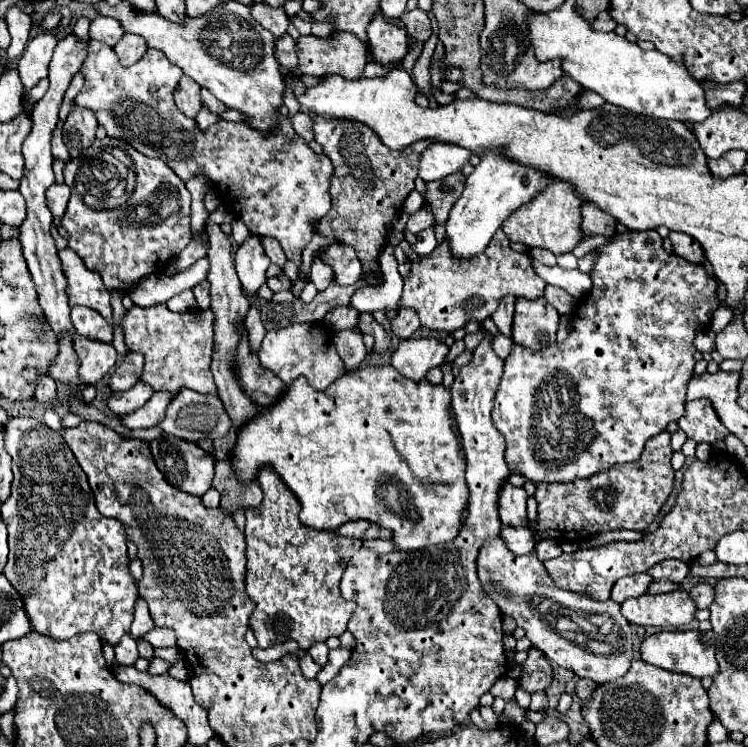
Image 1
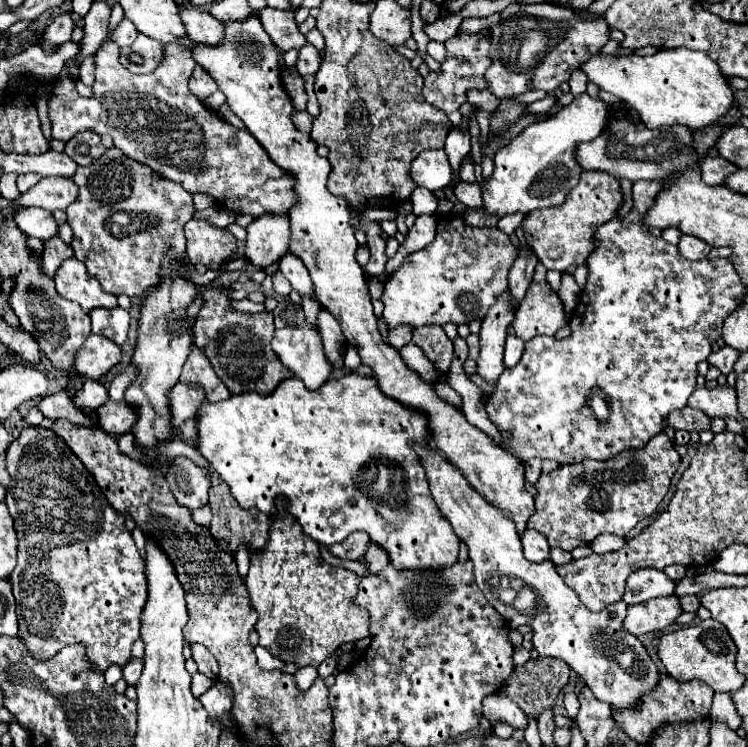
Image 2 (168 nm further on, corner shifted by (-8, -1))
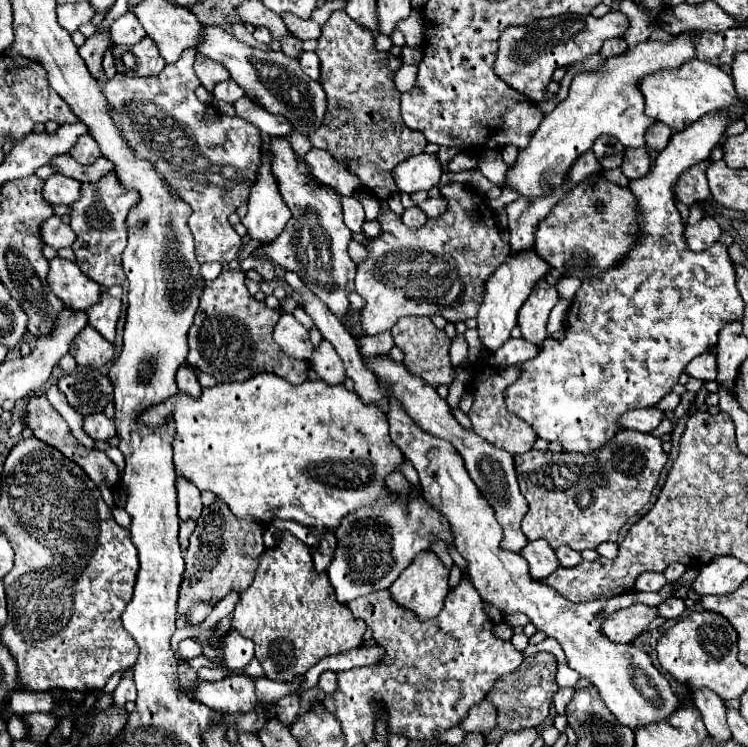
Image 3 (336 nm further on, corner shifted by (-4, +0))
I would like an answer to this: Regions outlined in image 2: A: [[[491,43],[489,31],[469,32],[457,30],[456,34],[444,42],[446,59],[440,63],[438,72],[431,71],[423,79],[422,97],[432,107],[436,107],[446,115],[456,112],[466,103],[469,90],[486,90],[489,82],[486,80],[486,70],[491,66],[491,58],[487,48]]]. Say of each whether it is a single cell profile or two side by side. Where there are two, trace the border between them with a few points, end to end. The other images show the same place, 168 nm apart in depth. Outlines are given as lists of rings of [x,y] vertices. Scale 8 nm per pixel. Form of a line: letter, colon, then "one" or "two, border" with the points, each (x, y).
A: one

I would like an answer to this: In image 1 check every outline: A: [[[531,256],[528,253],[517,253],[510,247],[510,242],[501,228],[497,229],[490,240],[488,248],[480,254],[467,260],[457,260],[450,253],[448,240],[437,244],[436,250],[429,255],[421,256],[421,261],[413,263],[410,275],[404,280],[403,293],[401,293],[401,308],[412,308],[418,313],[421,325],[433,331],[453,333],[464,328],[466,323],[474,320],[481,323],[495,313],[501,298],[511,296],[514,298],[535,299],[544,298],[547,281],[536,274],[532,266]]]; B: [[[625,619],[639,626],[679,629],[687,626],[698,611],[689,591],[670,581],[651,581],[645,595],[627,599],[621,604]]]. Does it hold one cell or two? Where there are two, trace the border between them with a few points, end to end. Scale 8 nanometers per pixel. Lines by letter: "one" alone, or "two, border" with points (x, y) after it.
A: one
B: two, border (680, 589), (675, 588), (659, 594), (646, 594)

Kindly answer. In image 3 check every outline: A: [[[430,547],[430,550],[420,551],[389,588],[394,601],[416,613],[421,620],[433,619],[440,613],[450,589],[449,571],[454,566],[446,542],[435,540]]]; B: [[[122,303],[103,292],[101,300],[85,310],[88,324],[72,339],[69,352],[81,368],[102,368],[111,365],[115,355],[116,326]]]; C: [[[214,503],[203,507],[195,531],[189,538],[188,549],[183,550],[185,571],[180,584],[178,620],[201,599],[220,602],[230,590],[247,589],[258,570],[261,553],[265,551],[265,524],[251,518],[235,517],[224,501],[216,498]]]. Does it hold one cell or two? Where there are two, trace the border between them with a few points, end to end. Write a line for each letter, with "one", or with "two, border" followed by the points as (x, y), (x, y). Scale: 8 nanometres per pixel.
A: two, border (430, 550), (437, 555), (448, 571)
B: two, border (86, 324), (89, 324), (101, 336), (113, 344)
C: one

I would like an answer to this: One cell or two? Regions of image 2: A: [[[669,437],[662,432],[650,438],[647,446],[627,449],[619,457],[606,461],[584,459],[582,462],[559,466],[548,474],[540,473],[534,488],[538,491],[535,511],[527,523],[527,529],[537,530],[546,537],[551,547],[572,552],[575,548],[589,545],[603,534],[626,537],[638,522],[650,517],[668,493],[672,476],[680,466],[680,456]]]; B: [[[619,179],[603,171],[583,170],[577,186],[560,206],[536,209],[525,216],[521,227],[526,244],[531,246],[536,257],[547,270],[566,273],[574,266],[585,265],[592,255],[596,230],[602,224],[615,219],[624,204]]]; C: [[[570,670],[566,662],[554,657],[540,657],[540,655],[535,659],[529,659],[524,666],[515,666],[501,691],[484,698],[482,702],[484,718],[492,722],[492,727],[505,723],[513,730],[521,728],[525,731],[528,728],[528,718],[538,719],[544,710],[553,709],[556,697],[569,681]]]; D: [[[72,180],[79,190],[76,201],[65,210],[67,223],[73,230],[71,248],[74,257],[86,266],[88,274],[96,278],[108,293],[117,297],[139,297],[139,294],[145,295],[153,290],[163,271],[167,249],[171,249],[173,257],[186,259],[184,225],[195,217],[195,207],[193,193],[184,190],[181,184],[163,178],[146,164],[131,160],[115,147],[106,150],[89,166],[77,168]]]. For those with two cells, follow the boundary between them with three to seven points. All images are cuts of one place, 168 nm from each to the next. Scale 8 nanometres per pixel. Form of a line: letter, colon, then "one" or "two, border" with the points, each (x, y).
A: one
B: one
C: two, border (501, 691), (516, 704), (528, 717)
D: one

